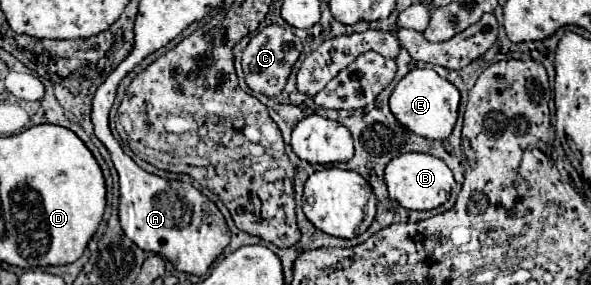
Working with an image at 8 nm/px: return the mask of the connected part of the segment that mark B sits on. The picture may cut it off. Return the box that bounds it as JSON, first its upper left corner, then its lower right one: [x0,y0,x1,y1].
[385,152,455,210]

